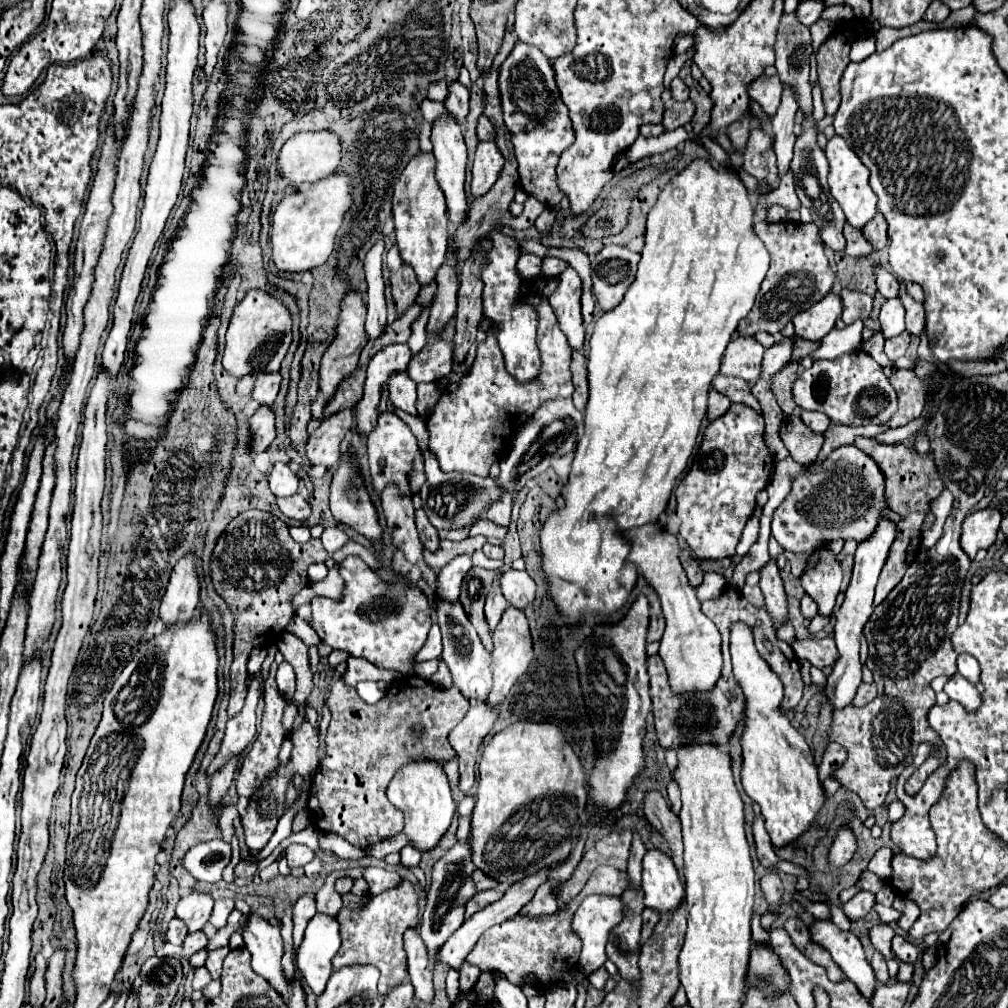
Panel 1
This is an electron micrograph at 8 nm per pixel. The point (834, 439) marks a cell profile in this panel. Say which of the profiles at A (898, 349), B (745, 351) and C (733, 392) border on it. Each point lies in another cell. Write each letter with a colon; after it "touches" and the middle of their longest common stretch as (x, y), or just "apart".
A: apart
B: apart
C: apart

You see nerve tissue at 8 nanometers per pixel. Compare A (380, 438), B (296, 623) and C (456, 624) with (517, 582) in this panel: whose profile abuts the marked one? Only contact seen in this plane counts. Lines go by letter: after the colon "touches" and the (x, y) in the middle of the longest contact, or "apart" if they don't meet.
A: apart
B: apart
C: apart

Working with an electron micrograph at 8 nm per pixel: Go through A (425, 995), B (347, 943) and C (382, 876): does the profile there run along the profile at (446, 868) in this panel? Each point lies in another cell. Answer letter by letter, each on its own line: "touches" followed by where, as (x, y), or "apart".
A: touches (424, 945)
B: touches (419, 915)
C: apart

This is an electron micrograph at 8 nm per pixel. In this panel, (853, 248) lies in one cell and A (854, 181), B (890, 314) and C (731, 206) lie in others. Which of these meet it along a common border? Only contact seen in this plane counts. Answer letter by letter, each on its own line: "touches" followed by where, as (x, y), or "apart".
A: touches (852, 226)
B: apart
C: apart

